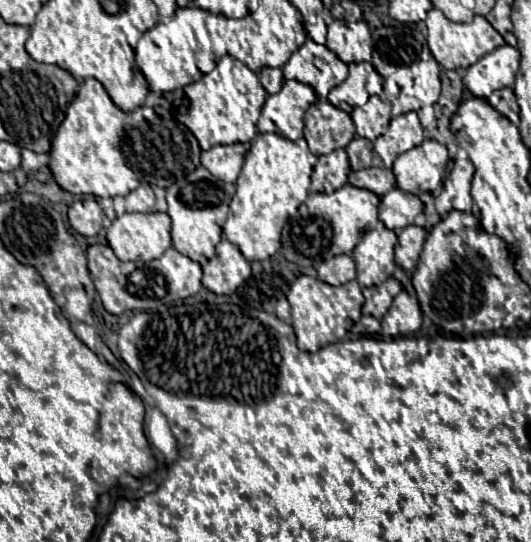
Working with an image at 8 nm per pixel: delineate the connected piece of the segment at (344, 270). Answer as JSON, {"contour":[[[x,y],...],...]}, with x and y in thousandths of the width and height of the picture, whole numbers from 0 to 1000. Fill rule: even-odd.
{"contour":[[[640,469],[606,483],[599,491],[599,513],[625,528],[644,528],[659,517],[670,517],[670,491],[667,491],[663,472]]]}

